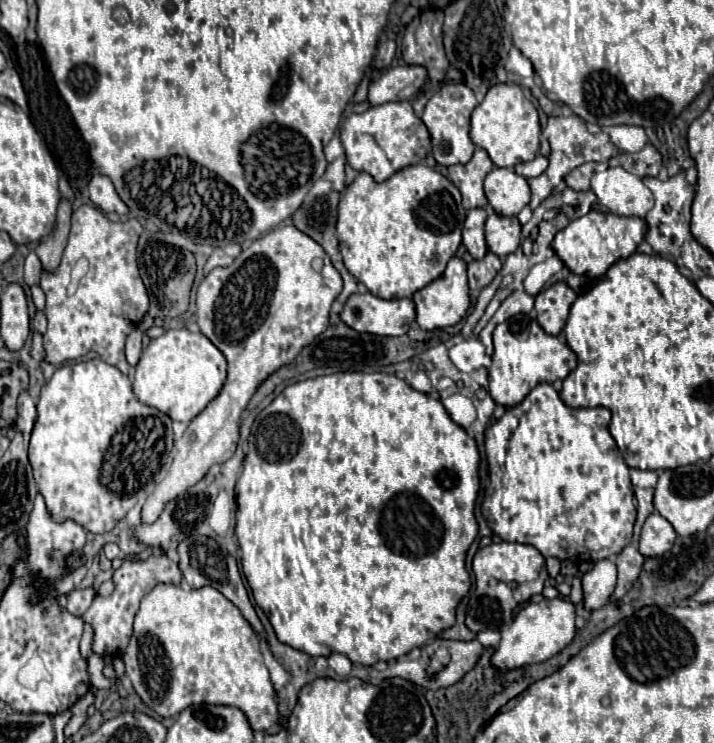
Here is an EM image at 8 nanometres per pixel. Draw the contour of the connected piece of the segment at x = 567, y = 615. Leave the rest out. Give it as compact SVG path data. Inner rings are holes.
M543 599L539 603L529 603L523 607L513 623L501 633L501 643L495 649L493 665L501 671L541 663L549 657L557 655L563 647L567 647L575 637L575 605L565 599Z

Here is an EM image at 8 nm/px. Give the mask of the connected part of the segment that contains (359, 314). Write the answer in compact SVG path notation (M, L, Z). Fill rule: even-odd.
M355 293L343 305L341 319L359 333L405 335L415 321L411 299L379 299L371 293Z

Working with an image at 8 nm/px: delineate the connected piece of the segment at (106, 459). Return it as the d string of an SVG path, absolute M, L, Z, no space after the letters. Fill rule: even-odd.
M89 359L59 367L51 381L43 385L37 403L37 421L31 433L29 461L35 483L43 495L53 521L75 521L85 531L111 531L135 505L141 505L155 489L161 467L167 463L173 447L171 419L159 409L143 405L131 389L131 381L117 367Z

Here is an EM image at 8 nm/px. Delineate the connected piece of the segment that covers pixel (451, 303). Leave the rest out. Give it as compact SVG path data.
M453 257L449 261L445 273L439 279L435 279L433 283L429 283L427 287L423 287L421 291L417 291L413 295L413 301L417 305L417 323L421 329L431 331L431 329L449 327L449 325L459 323L471 305L469 285L467 285L467 263L461 257Z

